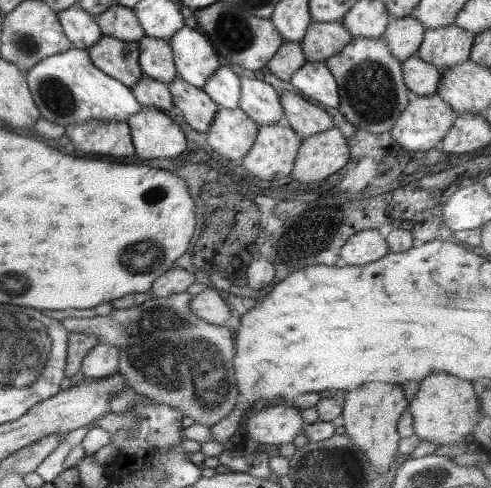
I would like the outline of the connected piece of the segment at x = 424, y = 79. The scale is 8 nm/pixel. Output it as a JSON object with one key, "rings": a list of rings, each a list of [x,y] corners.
{"rings":[[[413,55],[401,63],[401,73],[406,90],[416,96],[430,96],[435,94],[440,71],[431,64]]]}

